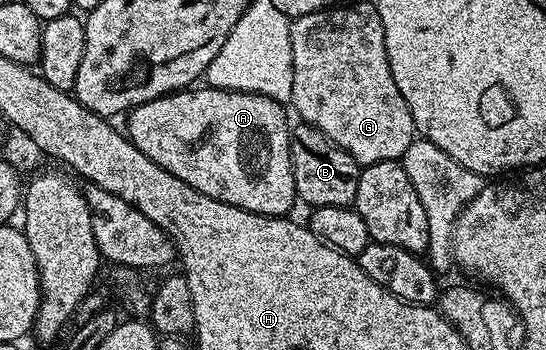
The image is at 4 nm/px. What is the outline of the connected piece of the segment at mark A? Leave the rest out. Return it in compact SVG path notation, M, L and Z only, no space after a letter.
M189 87L183 91L167 93L165 97L147 101L136 109L131 110L126 117L126 120L128 120L126 136L132 140L134 147L138 147L138 151L142 151L142 155L146 155L154 163L158 163L158 167L170 171L170 175L178 175L178 179L182 179L182 183L190 183L190 187L202 191L202 195L210 195L210 199L218 199L222 203L230 203L230 207L245 209L263 217L288 217L291 214L291 209L298 205L298 198L296 195L296 184L294 183L292 160L290 159L292 130L290 128L290 120L288 121L287 115L284 114L285 106L266 95L258 95L257 93L243 93L242 91L214 89L211 87L196 88L200 87Z

